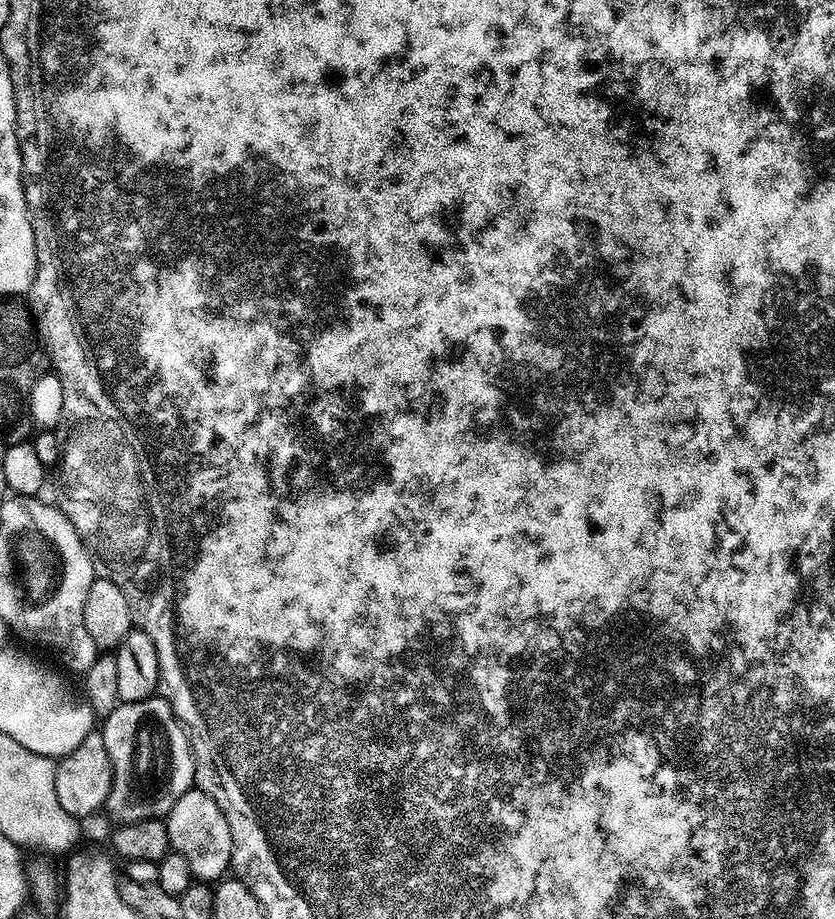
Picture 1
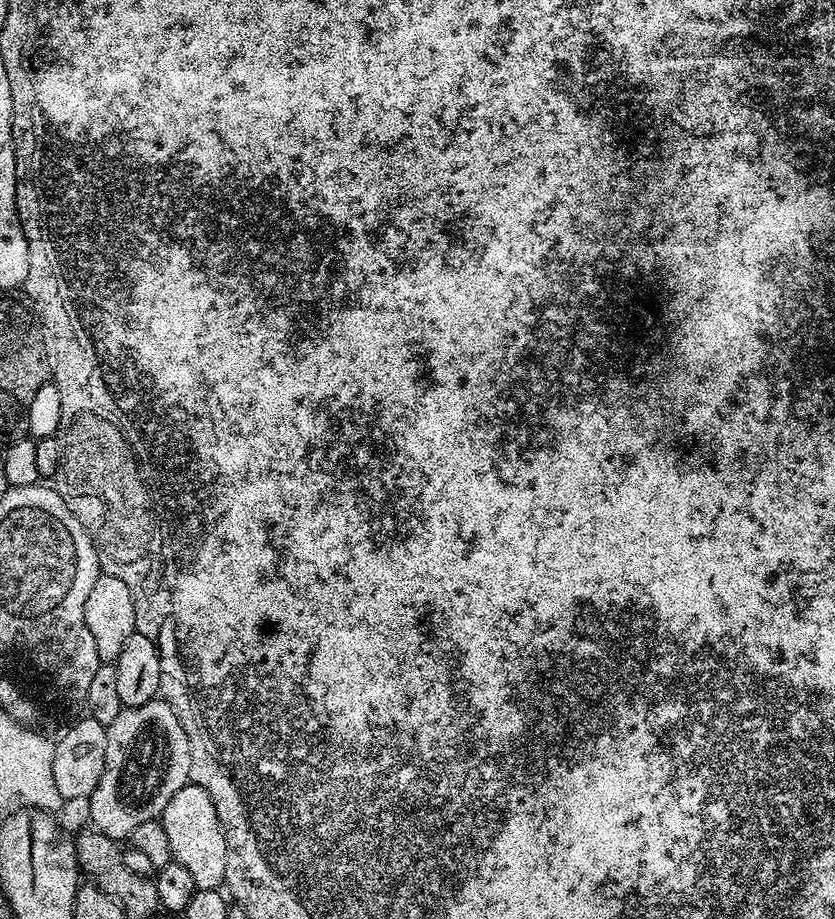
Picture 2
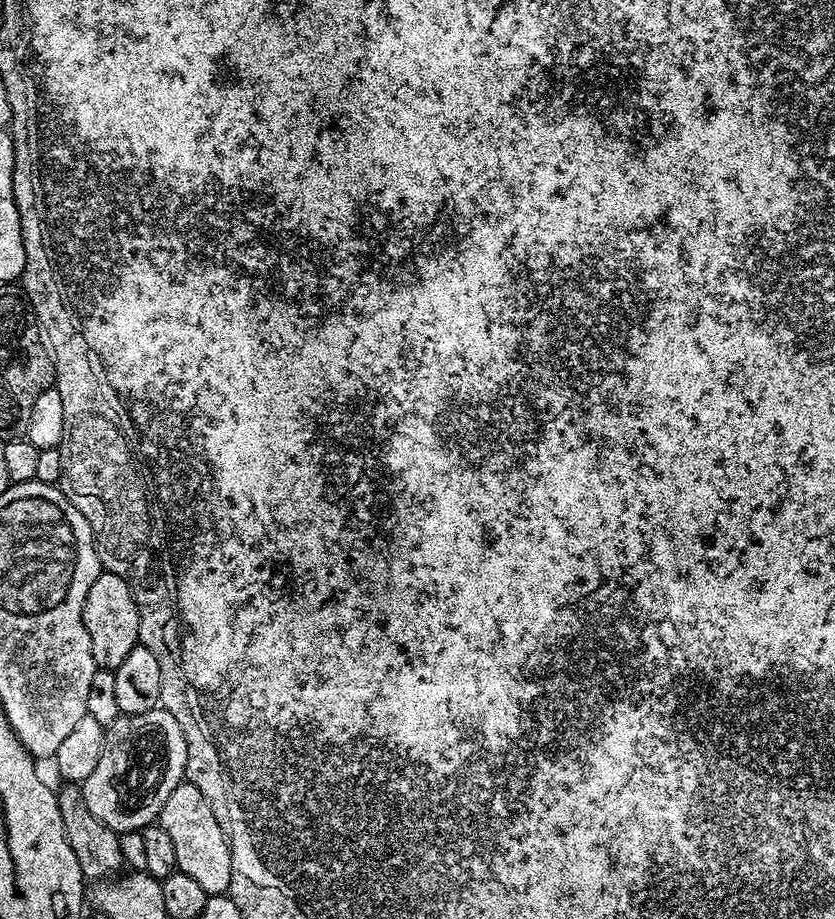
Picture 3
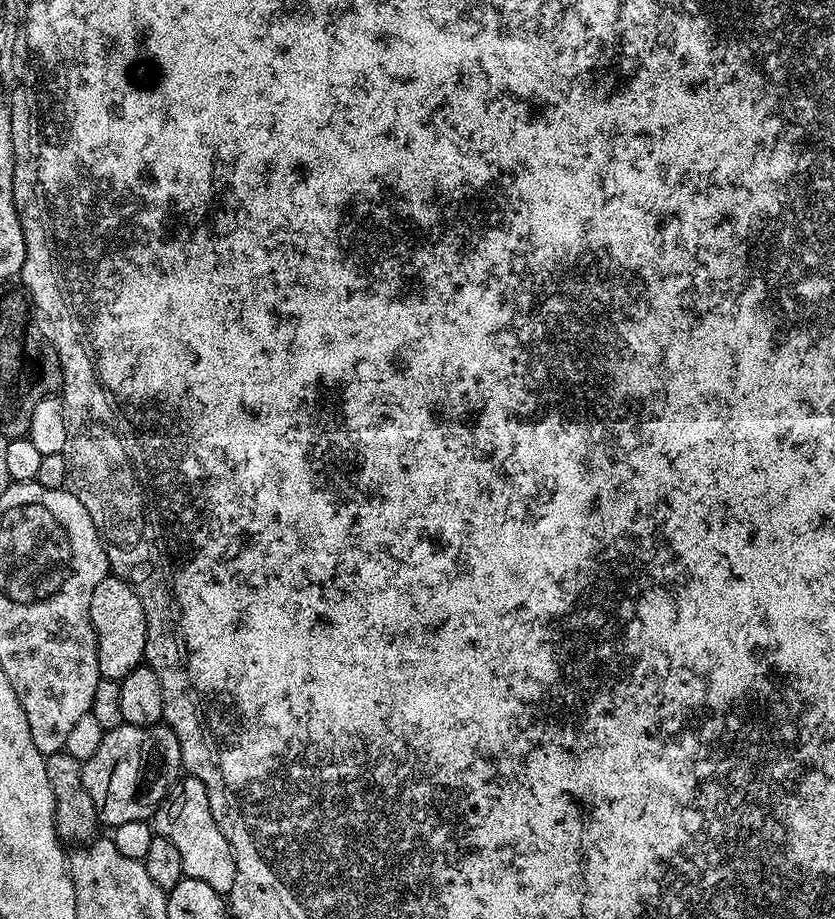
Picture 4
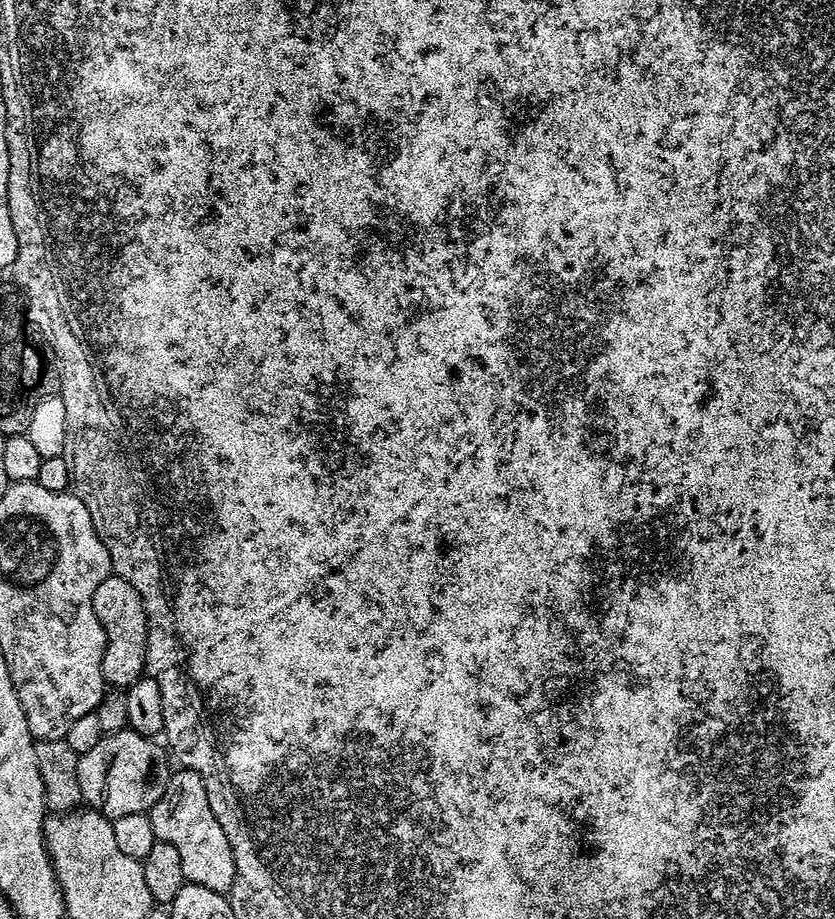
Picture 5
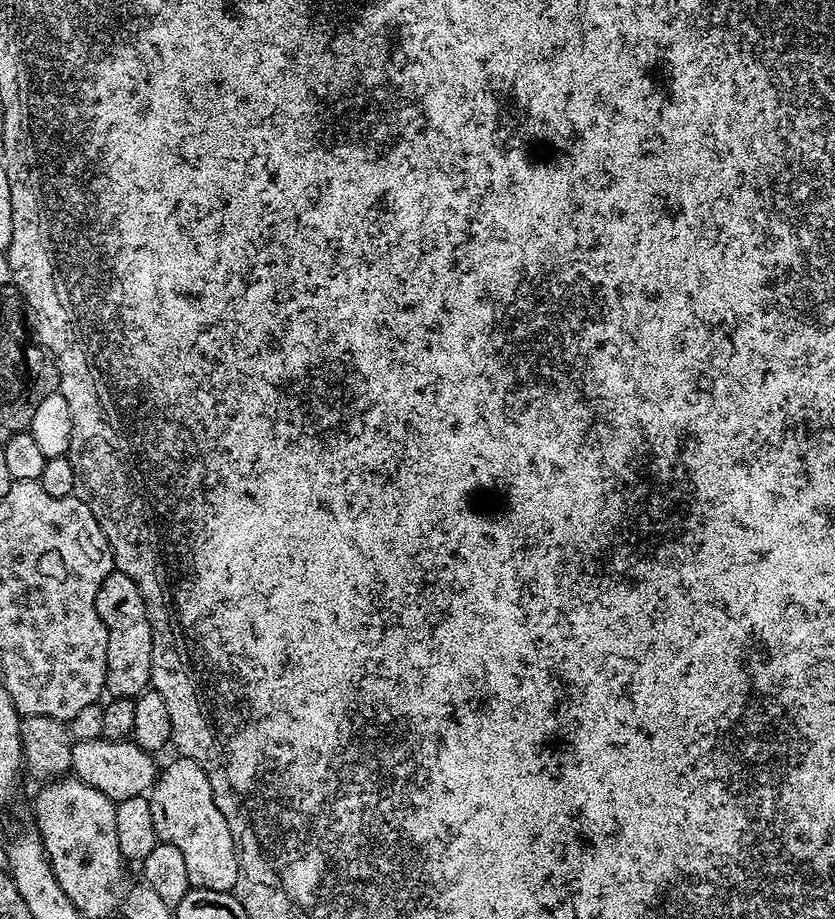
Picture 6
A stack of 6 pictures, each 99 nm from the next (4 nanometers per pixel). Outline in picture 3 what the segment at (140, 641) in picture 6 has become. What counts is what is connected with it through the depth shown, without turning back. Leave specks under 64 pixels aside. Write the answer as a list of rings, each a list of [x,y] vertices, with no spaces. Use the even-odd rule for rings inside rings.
[[[101,571],[94,586],[90,586],[90,594],[86,594],[86,606],[82,610],[82,618],[86,634],[90,634],[90,650],[94,650],[94,662],[97,668],[114,670],[122,666],[124,659],[130,655],[130,650],[134,650],[140,643],[140,611],[136,605],[136,593],[127,582],[118,578],[118,574]]]

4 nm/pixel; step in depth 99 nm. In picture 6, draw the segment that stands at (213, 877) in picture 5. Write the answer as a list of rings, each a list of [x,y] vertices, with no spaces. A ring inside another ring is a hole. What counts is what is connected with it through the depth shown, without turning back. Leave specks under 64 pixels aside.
[[[175,759],[159,769],[148,796],[157,841],[175,846],[182,854],[191,887],[232,892],[238,882],[240,857],[230,826],[226,826],[222,810],[214,802],[210,778],[196,760]]]

